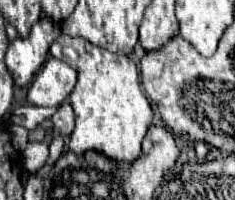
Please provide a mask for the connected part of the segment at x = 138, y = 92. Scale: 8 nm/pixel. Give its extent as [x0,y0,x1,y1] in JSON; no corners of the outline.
[51,34,153,162]

